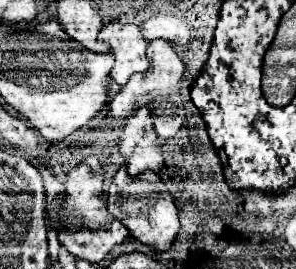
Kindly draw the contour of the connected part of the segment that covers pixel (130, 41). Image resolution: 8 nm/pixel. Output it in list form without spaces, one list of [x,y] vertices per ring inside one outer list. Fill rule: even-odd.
[[[112,22],[100,30],[98,40],[106,42],[110,46],[110,52],[116,58],[110,78],[118,86],[124,86],[132,74],[148,70],[150,66],[146,60],[148,42],[142,42],[136,24]]]

